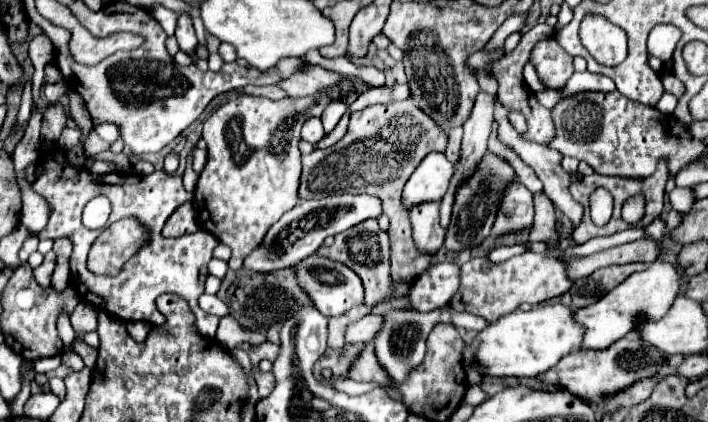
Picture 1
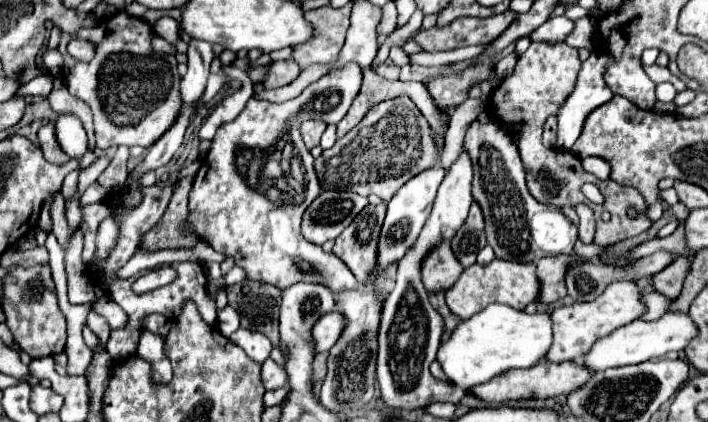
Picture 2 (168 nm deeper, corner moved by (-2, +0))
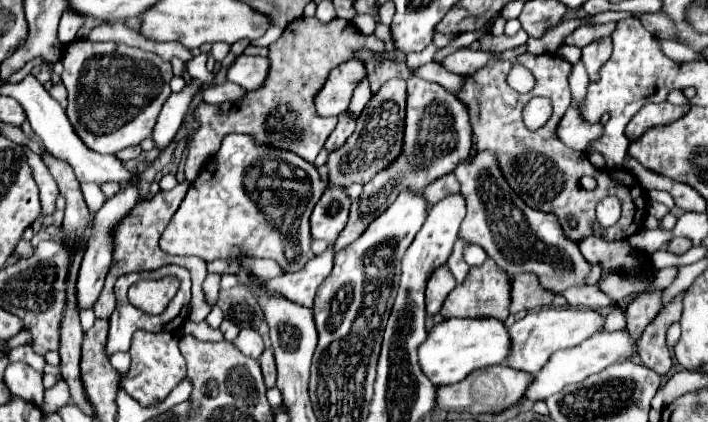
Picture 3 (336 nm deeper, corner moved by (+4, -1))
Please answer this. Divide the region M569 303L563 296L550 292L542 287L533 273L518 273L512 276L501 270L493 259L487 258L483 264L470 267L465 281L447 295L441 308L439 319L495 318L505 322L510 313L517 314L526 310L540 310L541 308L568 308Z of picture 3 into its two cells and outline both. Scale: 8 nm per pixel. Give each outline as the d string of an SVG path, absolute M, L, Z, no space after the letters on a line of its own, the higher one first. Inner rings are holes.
M487 258L483 264L470 267L465 281L456 284L456 287L447 295L441 308L439 319L468 318L482 319L495 318L505 322L510 314L510 276L501 270L493 259Z
M533 273L512 275L510 282L510 313L517 314L523 310L531 312L541 308L568 308L569 306L563 296L542 287L538 277Z

